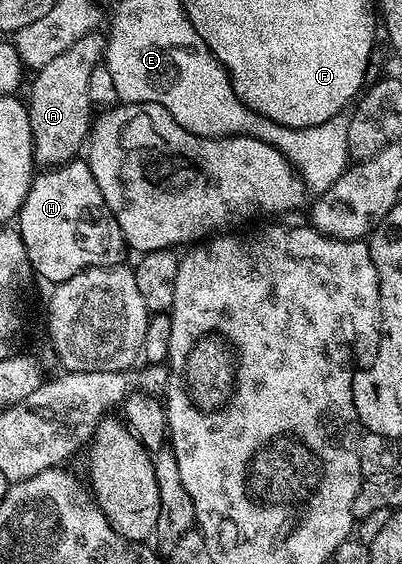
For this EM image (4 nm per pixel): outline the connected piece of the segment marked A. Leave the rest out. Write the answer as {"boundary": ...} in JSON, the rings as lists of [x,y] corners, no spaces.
{"boundary":[[[101,32],[85,35],[34,73],[37,75],[29,86],[27,105],[33,137],[33,160],[38,167],[61,166],[74,161],[80,155],[77,153],[86,149],[95,114],[91,96],[87,96],[87,84],[91,72],[95,72],[104,59],[106,41],[106,35]]]}

